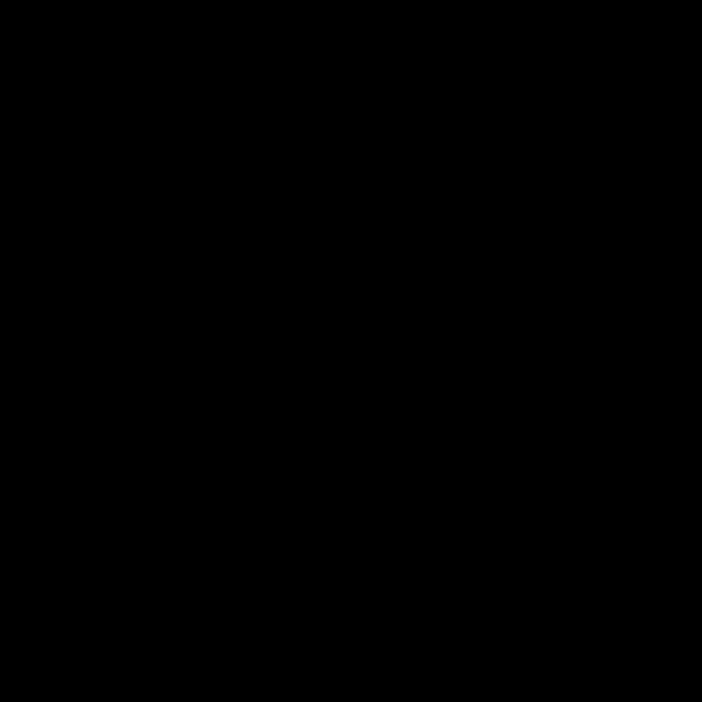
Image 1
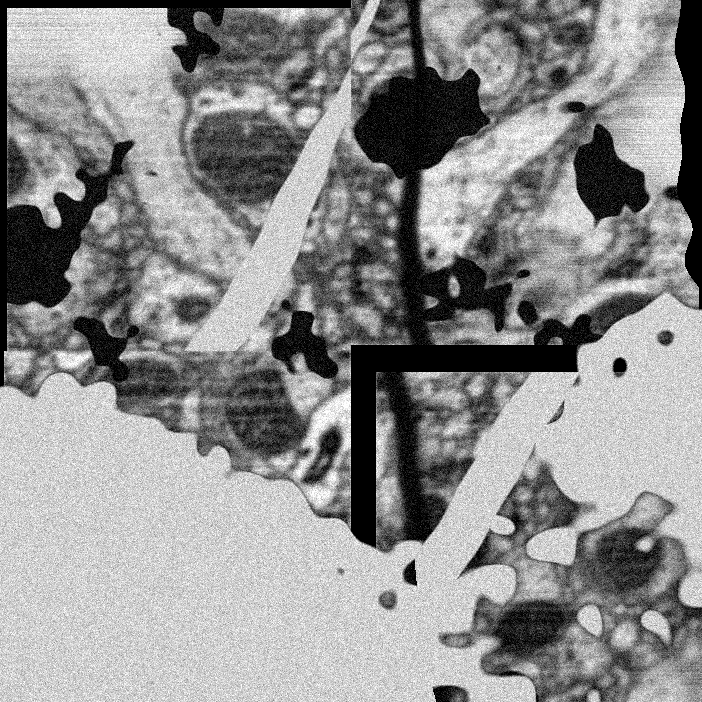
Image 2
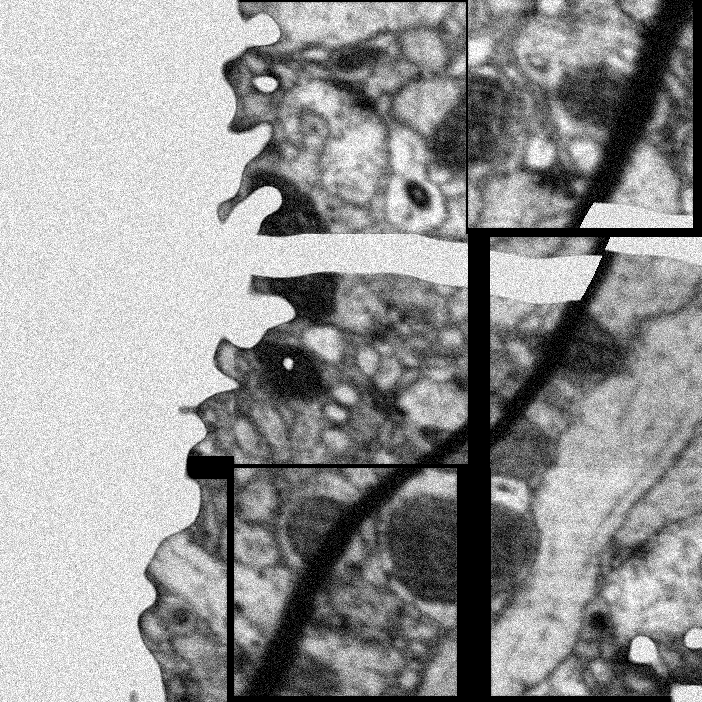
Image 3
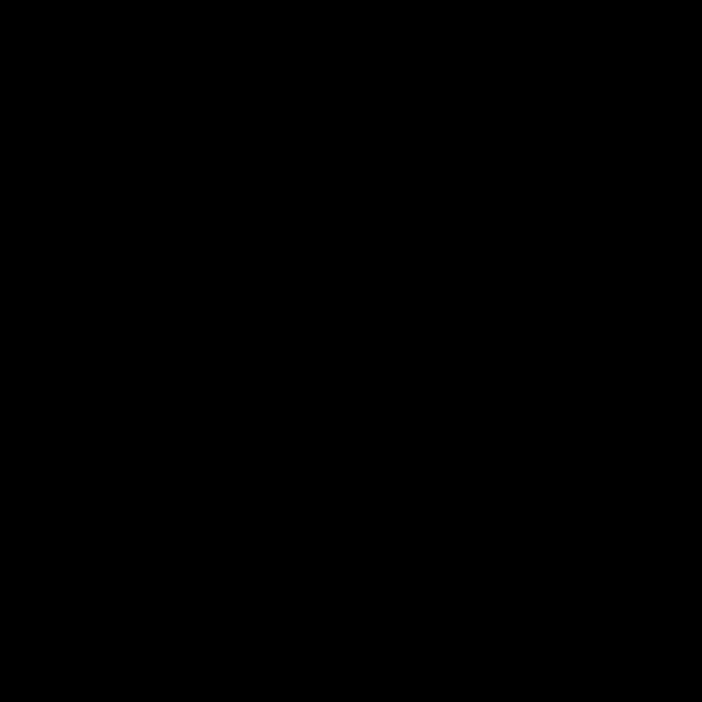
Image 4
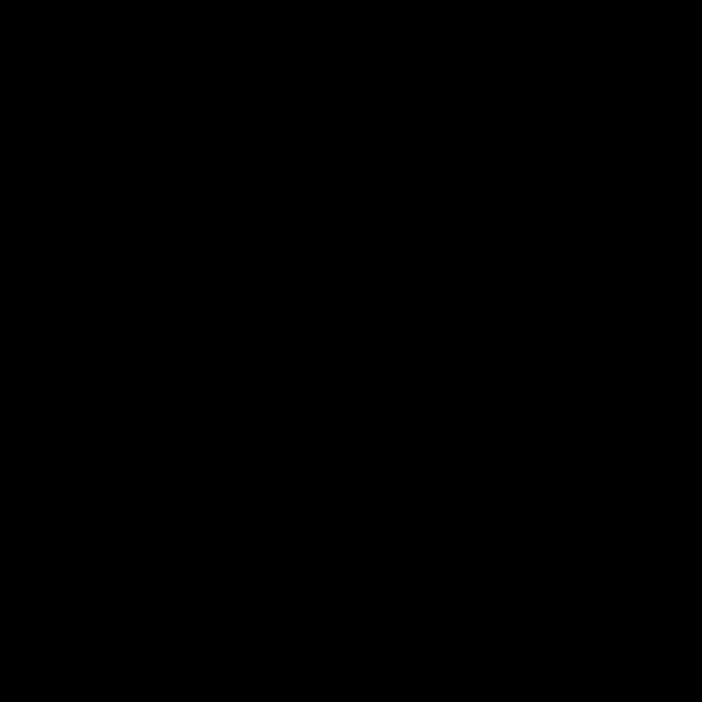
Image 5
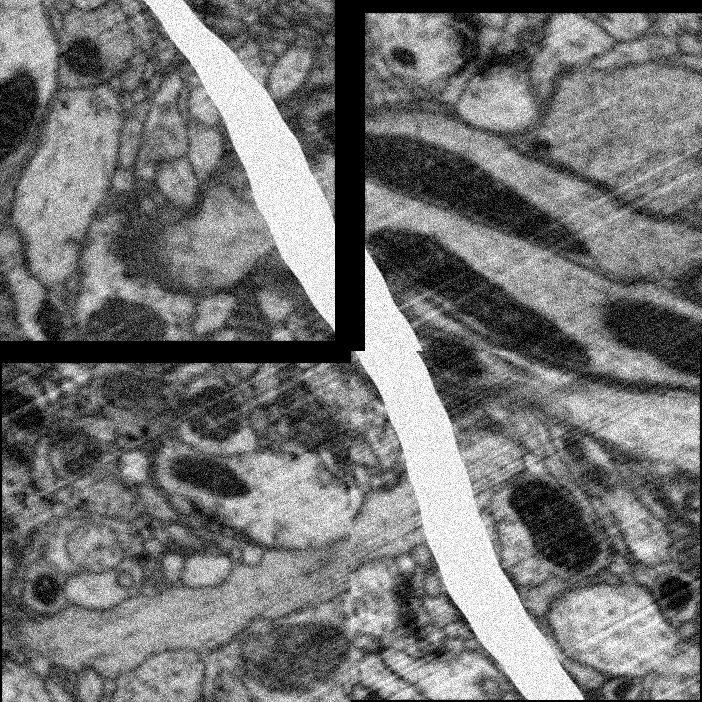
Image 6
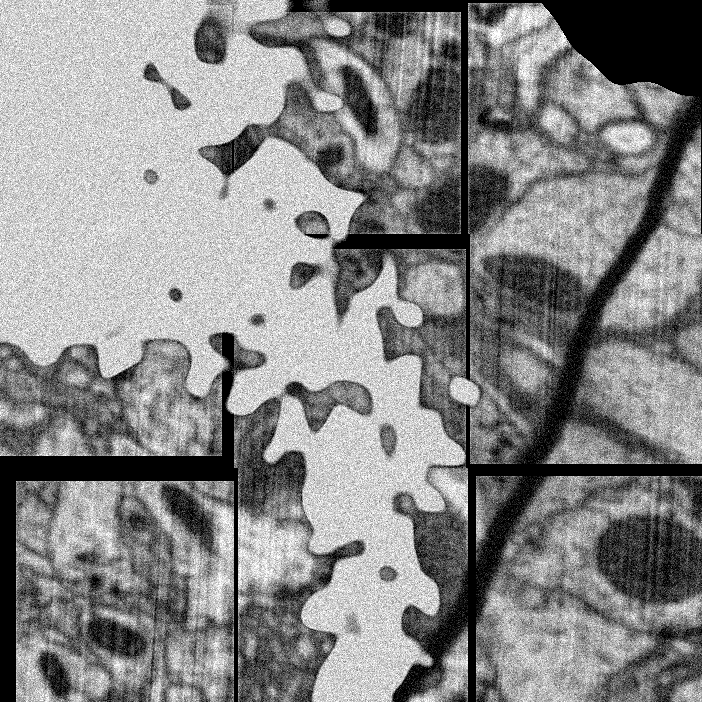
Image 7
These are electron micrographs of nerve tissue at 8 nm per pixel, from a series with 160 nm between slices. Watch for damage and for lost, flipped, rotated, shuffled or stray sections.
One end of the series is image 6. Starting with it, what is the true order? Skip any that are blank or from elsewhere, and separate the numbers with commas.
6, 7, 2, 3

